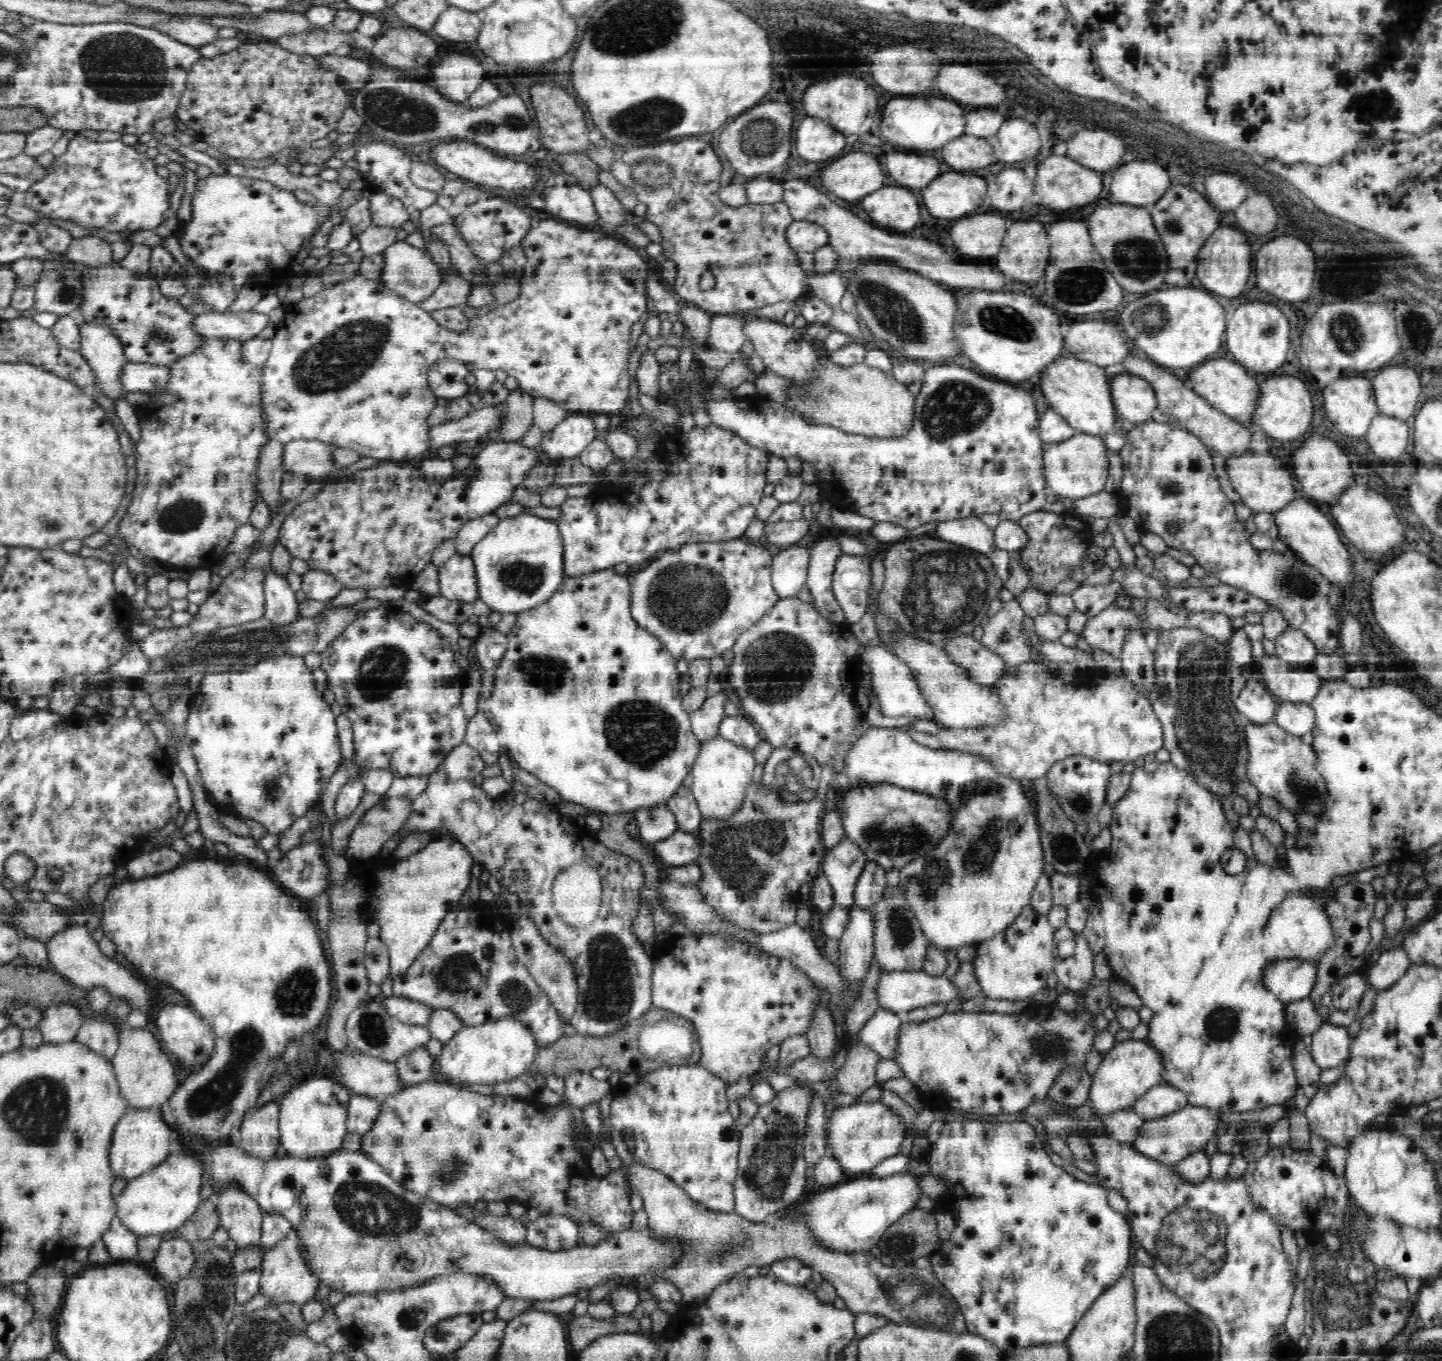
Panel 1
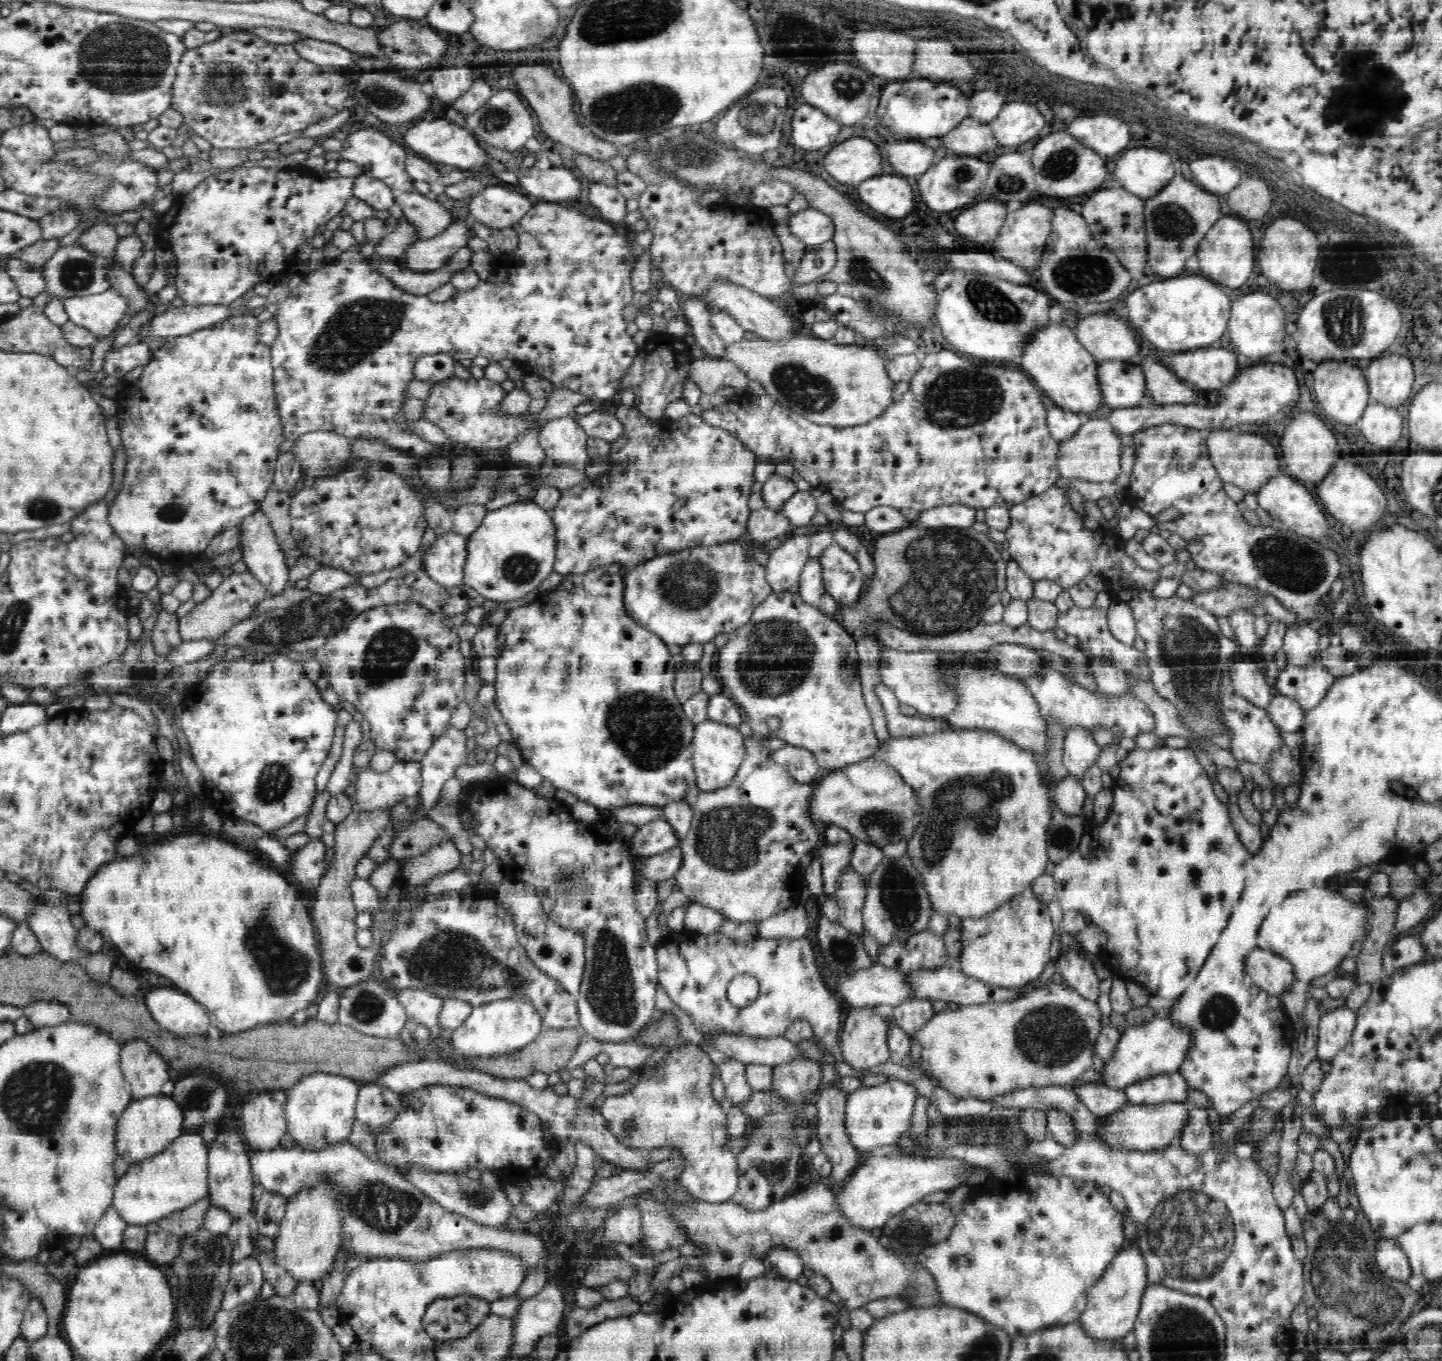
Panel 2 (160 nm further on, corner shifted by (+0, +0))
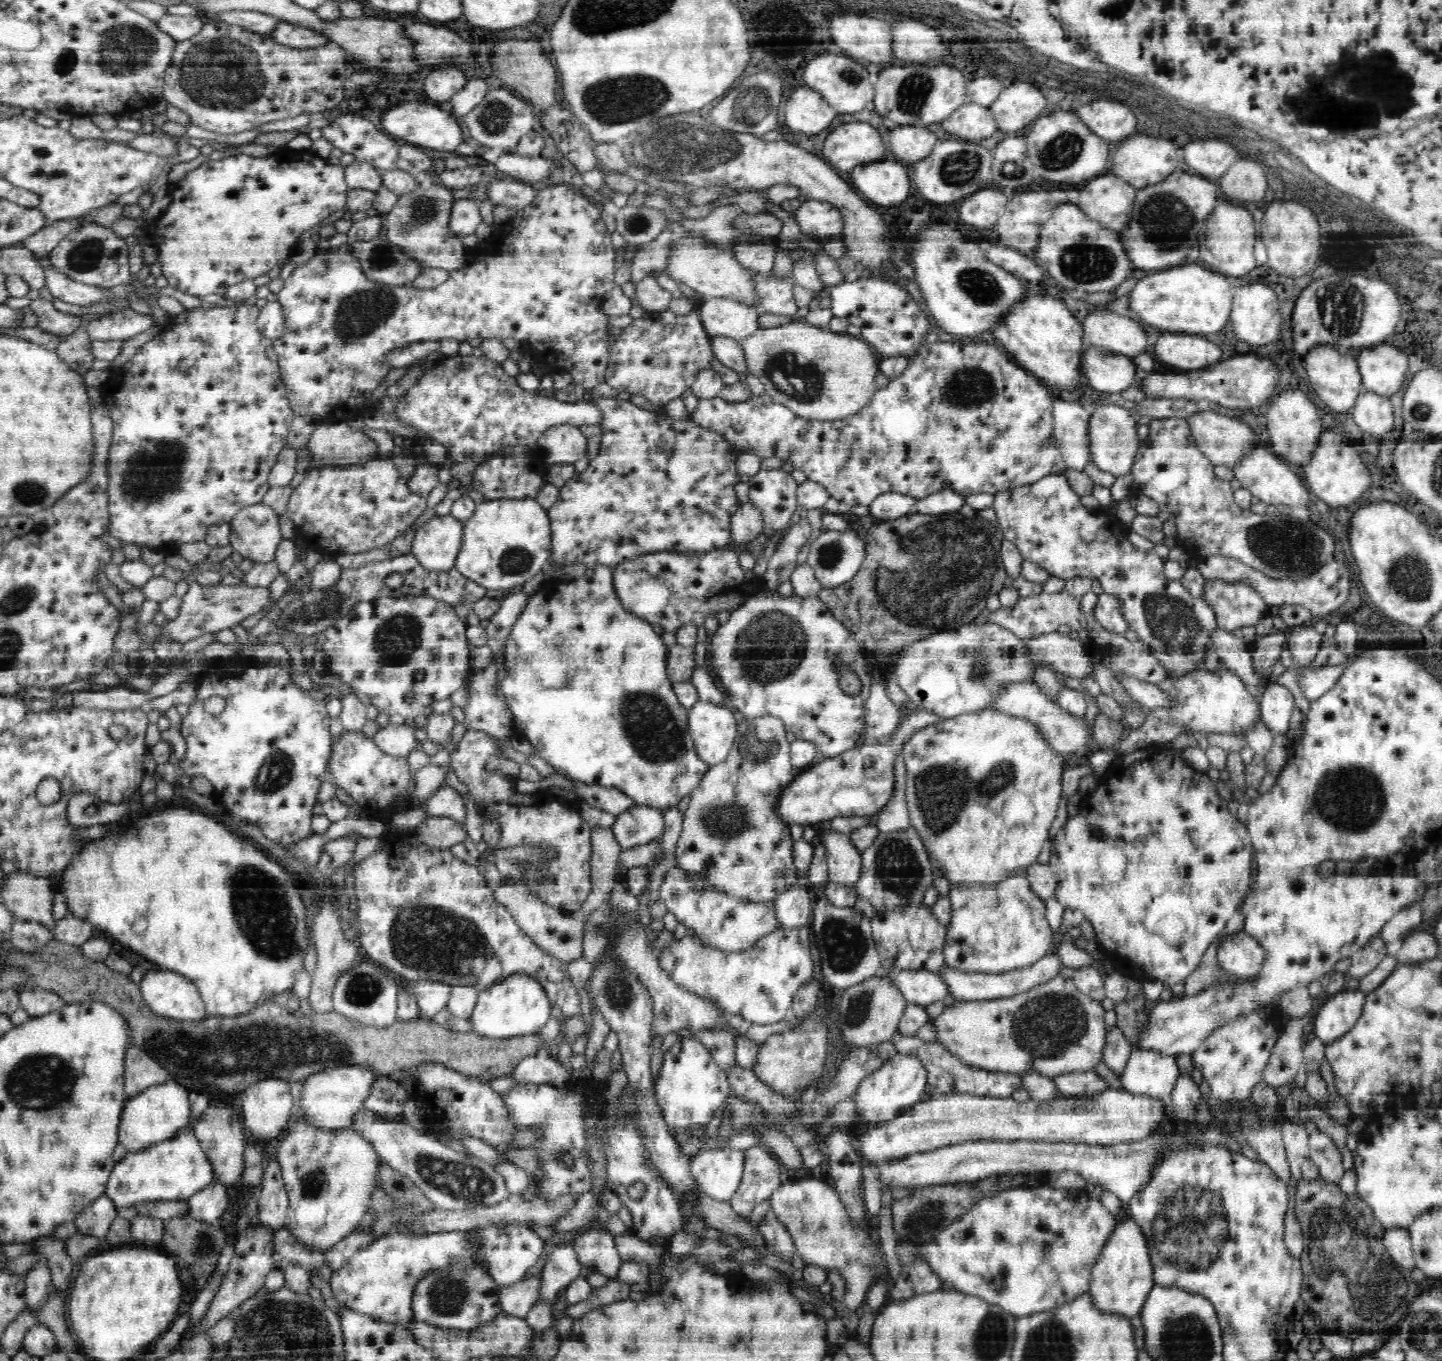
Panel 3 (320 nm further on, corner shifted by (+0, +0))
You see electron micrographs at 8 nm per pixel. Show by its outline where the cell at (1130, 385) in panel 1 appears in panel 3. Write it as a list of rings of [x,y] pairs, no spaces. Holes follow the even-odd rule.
[[[1086,347],[1083,373],[1089,385],[1100,392],[1128,390],[1136,380],[1133,357],[1111,353],[1100,347]]]

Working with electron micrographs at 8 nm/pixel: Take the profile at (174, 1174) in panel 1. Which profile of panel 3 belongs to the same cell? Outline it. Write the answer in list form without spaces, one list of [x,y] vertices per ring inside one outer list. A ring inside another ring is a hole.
[[[186,1127],[174,1138],[168,1138],[140,1152],[128,1152],[123,1159],[115,1162],[107,1182],[106,1196],[116,1207],[136,1209],[158,1203],[188,1201],[214,1181],[212,1163],[201,1149],[192,1128]]]

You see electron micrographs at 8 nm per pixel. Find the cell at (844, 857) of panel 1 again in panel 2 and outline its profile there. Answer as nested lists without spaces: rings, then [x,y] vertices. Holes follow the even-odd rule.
[[[853,843],[826,844],[825,850],[818,856],[823,876],[823,891],[832,895],[837,887],[840,873],[850,866]]]

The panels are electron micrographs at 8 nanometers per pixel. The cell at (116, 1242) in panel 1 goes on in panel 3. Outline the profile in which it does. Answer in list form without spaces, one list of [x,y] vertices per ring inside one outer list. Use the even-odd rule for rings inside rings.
[[[100,1197],[95,1204],[86,1208],[82,1214],[78,1214],[78,1218],[74,1220],[77,1232],[83,1235],[92,1235],[103,1238],[108,1232],[110,1223],[117,1216],[117,1210],[114,1202],[107,1197]]]

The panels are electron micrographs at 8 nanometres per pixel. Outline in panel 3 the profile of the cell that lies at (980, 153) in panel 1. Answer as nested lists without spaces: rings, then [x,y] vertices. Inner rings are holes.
[[[976,102],[964,104],[942,124],[947,133],[967,142],[991,138],[998,130],[989,108],[980,106]]]

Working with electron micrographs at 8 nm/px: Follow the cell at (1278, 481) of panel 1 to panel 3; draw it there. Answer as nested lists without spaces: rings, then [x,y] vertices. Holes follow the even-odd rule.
[[[1212,410],[1207,412],[1198,412],[1185,420],[1191,427],[1196,446],[1202,451],[1202,454],[1215,465],[1224,465],[1234,470],[1244,456],[1252,454],[1256,448],[1260,448],[1264,443],[1260,441],[1258,434],[1250,428],[1250,424],[1240,422],[1230,416],[1216,414]]]

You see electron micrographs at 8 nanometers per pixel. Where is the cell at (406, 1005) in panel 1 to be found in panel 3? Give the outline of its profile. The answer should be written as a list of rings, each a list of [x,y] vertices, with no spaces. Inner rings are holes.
[[[424,981],[415,982],[409,988],[416,999],[421,1017],[431,1020],[438,1011],[446,1008],[452,986],[440,984],[438,981]]]

